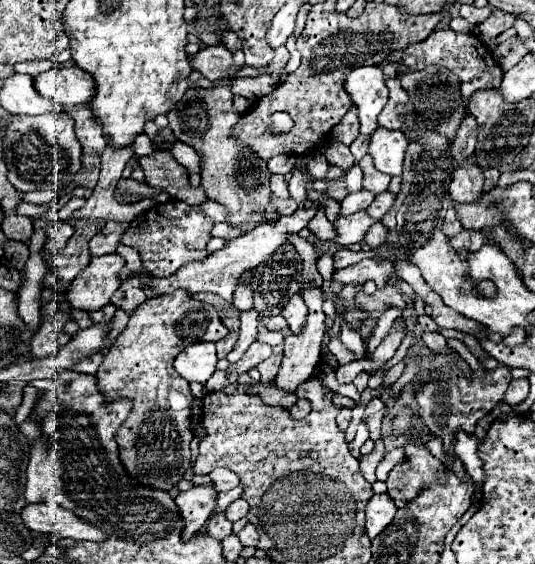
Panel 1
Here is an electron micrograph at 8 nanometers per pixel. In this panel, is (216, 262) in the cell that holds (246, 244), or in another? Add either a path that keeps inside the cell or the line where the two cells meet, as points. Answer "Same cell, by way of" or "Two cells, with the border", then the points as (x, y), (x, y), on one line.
Same cell, by way of (233, 258)

